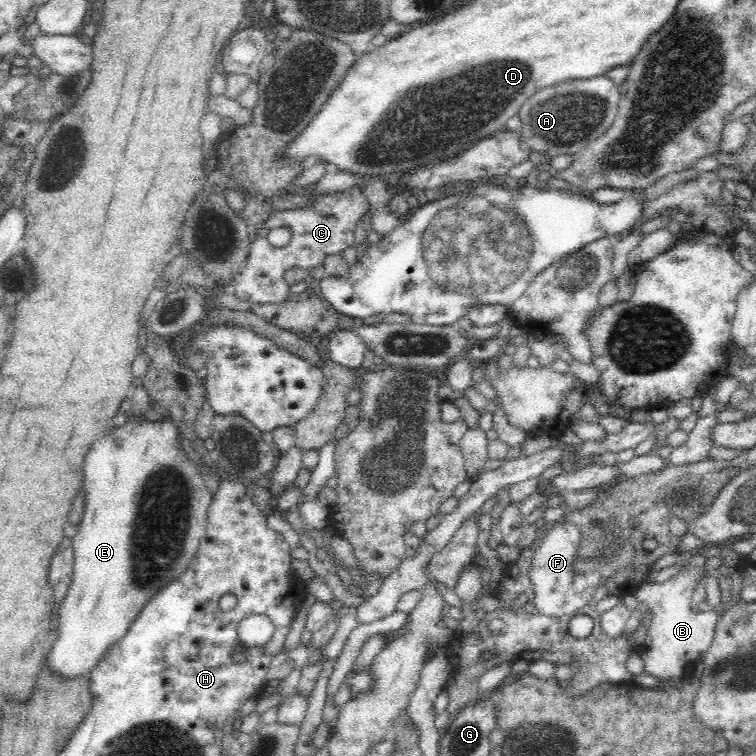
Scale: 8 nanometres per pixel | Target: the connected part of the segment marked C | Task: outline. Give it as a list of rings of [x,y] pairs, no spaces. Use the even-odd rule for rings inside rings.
[[[360,183],[350,185],[346,190],[340,192],[321,192],[317,190],[318,185],[312,184],[304,186],[301,190],[308,199],[308,204],[302,208],[288,208],[288,210],[273,211],[270,216],[256,223],[252,231],[252,242],[250,256],[248,256],[247,265],[243,268],[243,272],[238,276],[238,281],[233,287],[233,292],[243,301],[249,303],[276,304],[284,302],[288,296],[292,294],[291,284],[284,280],[284,272],[292,270],[292,268],[318,268],[324,264],[324,260],[332,254],[342,254],[346,248],[354,247],[354,227],[358,226],[358,222],[368,214],[370,204],[361,192]],[[286,227],[291,232],[291,240],[285,246],[272,246],[268,242],[268,232],[274,228]]]

